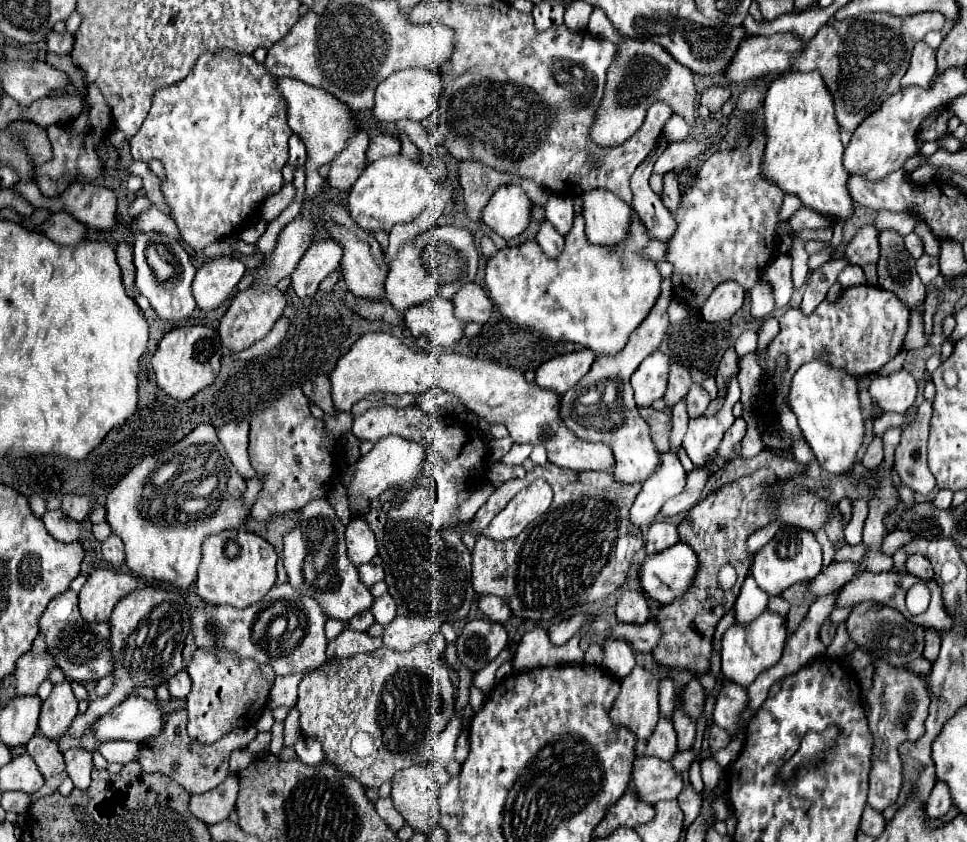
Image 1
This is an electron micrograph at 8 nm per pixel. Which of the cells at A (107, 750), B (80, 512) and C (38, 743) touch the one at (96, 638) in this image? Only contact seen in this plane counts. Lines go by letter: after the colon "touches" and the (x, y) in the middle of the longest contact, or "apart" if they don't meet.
A: apart
B: apart
C: apart

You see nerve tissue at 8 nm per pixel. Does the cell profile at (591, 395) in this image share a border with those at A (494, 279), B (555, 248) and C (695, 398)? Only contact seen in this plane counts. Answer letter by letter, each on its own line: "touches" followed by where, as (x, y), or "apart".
A: touches (637, 326)
B: apart
C: apart

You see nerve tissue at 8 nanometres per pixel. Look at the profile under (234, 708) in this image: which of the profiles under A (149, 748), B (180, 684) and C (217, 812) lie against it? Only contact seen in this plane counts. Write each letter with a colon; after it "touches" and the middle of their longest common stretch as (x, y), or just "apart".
A: touches (215, 740)
B: touches (190, 682)
C: apart

